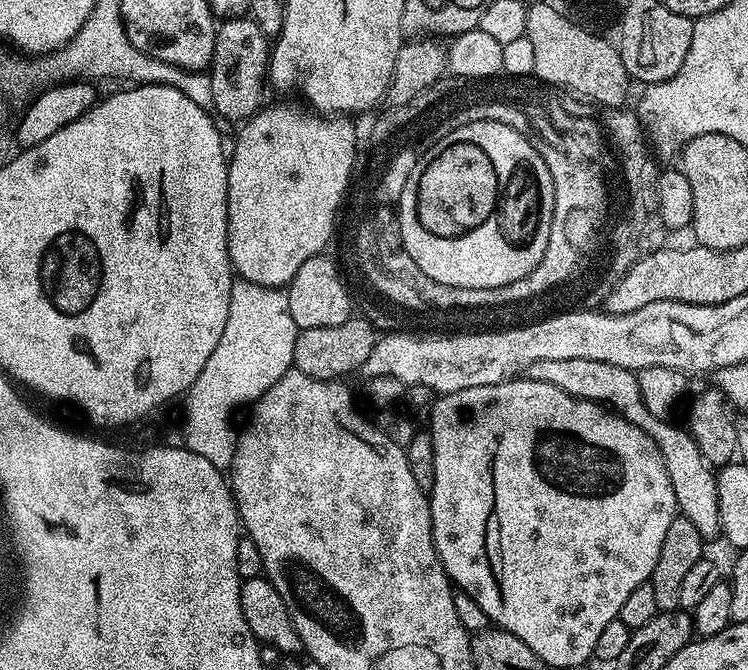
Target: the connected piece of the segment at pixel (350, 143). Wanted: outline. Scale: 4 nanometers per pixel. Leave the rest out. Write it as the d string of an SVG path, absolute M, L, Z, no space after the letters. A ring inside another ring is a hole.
M280 104L277 108L261 107L255 116L243 121L240 137L236 145L231 145L228 161L228 253L235 275L242 280L249 280L258 286L283 289L298 274L298 266L305 262L305 256L312 256L316 248L328 240L328 232L332 228L332 208L336 208L336 200L340 200L341 190L350 188L348 179L352 176L352 167L356 164L356 128L348 118L329 118L311 110L287 108Z

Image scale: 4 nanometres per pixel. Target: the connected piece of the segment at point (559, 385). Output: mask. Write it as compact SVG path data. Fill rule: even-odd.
M549 358L529 364L526 376L530 380L546 382L576 400L599 404L641 428L658 446L658 454L662 454L662 462L670 474L670 486L674 486L679 515L690 518L705 541L712 542L715 536L721 535L718 482L713 465L708 463L702 450L698 450L698 442L694 442L687 427L680 425L679 428L676 422L656 418L650 410L646 410L646 402L642 402L642 392L638 390L636 373L610 362L593 362L590 358Z

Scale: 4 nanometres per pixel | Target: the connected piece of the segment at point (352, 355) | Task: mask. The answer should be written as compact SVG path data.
M360 314L348 317L342 326L314 326L297 331L294 342L294 358L292 368L319 380L340 380L348 378L351 372L359 373L364 367L366 358L370 358L370 350L374 350L378 332L372 327L368 318Z

